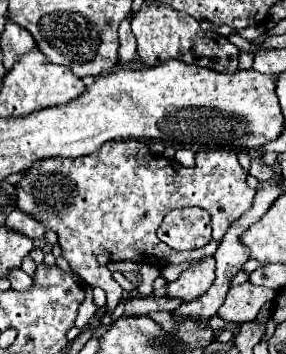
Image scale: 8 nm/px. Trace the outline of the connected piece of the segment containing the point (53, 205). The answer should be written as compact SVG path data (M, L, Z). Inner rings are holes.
M142 139L108 141L92 155L84 157L46 157L34 161L32 169L22 173L16 185L16 207L58 235L62 257L68 259L76 275L88 285L106 291L108 313L122 299L122 287L112 279L106 267L96 263L98 255L110 261L136 261L156 267L184 263L216 253L228 227L250 207L254 189L246 183L246 173L234 151L212 149L196 153L196 167L186 169L180 163L154 157ZM180 207L204 207L212 219L212 241L200 249L176 251L156 235L162 219Z

